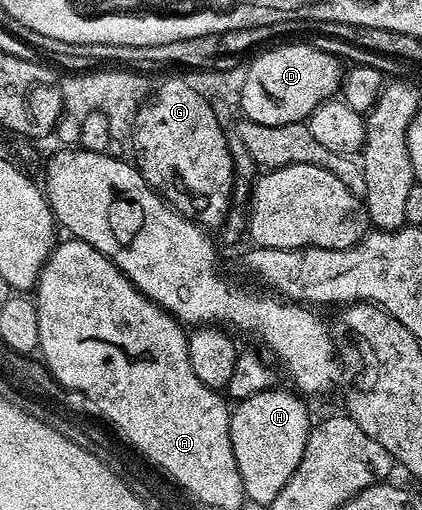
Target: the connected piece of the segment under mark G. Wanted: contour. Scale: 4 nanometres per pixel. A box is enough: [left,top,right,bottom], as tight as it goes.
[132,78,234,230]

